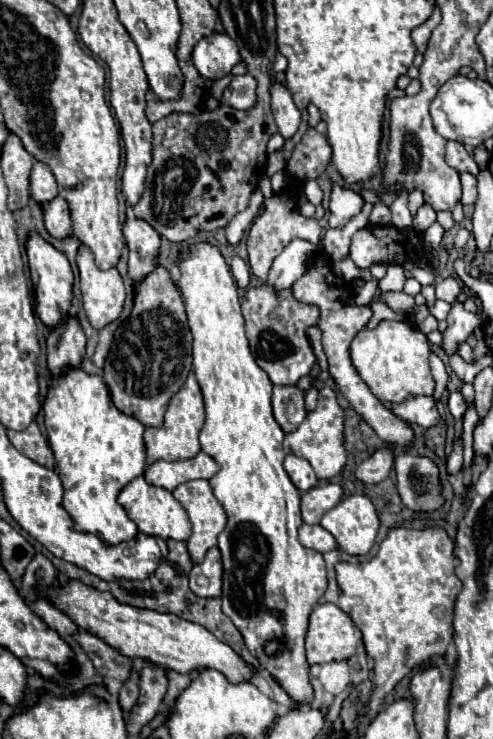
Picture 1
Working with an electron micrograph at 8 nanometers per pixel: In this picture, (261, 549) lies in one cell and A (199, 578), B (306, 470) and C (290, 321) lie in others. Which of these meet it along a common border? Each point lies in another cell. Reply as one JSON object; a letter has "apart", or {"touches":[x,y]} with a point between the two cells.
{"A":{"touches":[222,569]},"B":{"touches":[289,476]},"C":{"touches":[249,346]}}

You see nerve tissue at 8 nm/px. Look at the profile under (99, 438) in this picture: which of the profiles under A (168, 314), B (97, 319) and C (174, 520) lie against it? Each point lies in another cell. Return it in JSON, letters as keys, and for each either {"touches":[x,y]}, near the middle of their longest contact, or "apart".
{"A":{"touches":[118,407]},"B":"apart","C":{"touches":[123,506]}}

